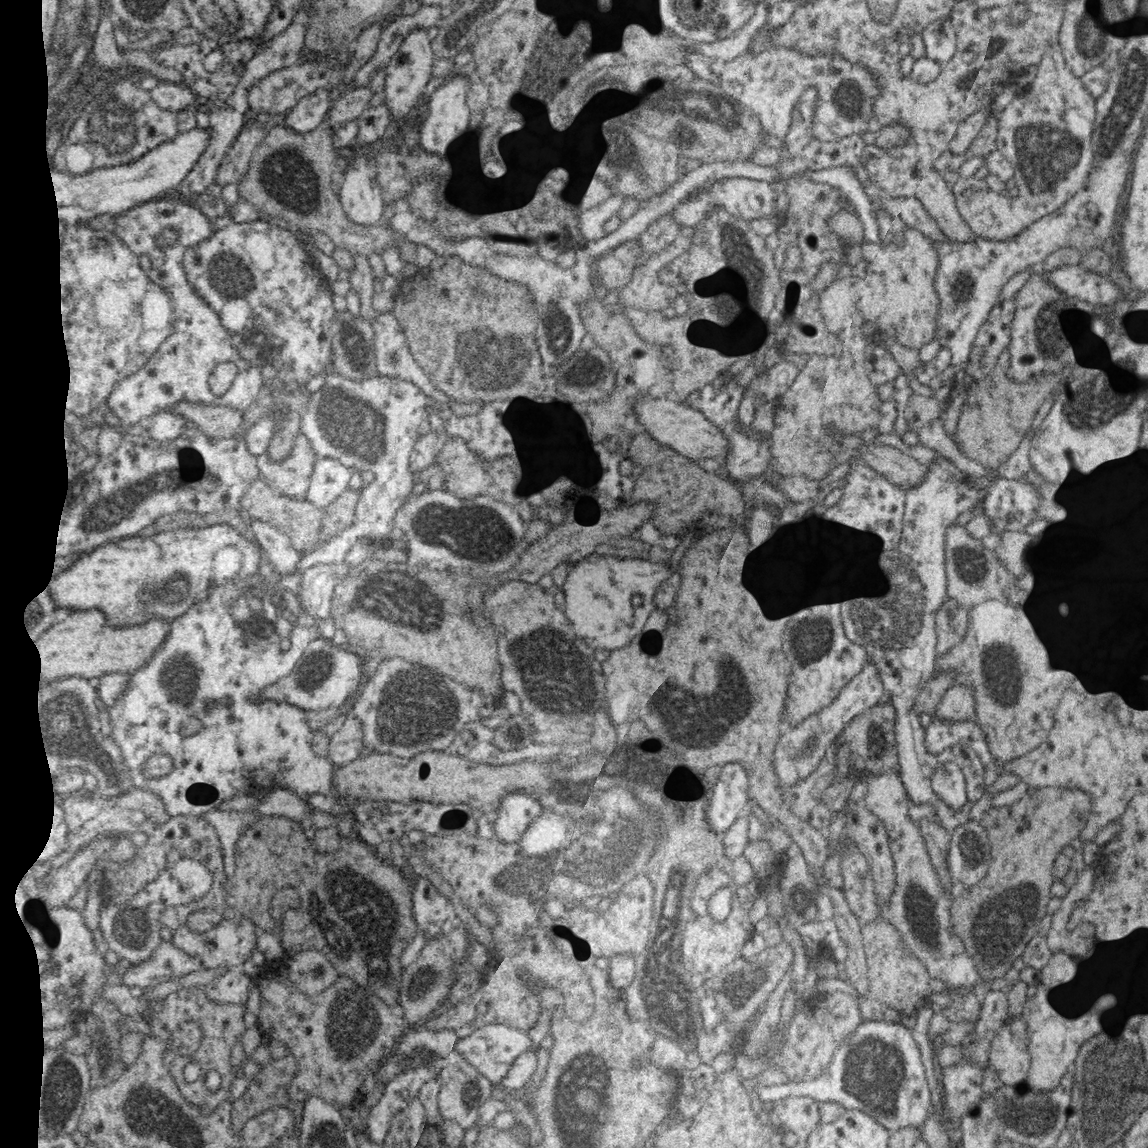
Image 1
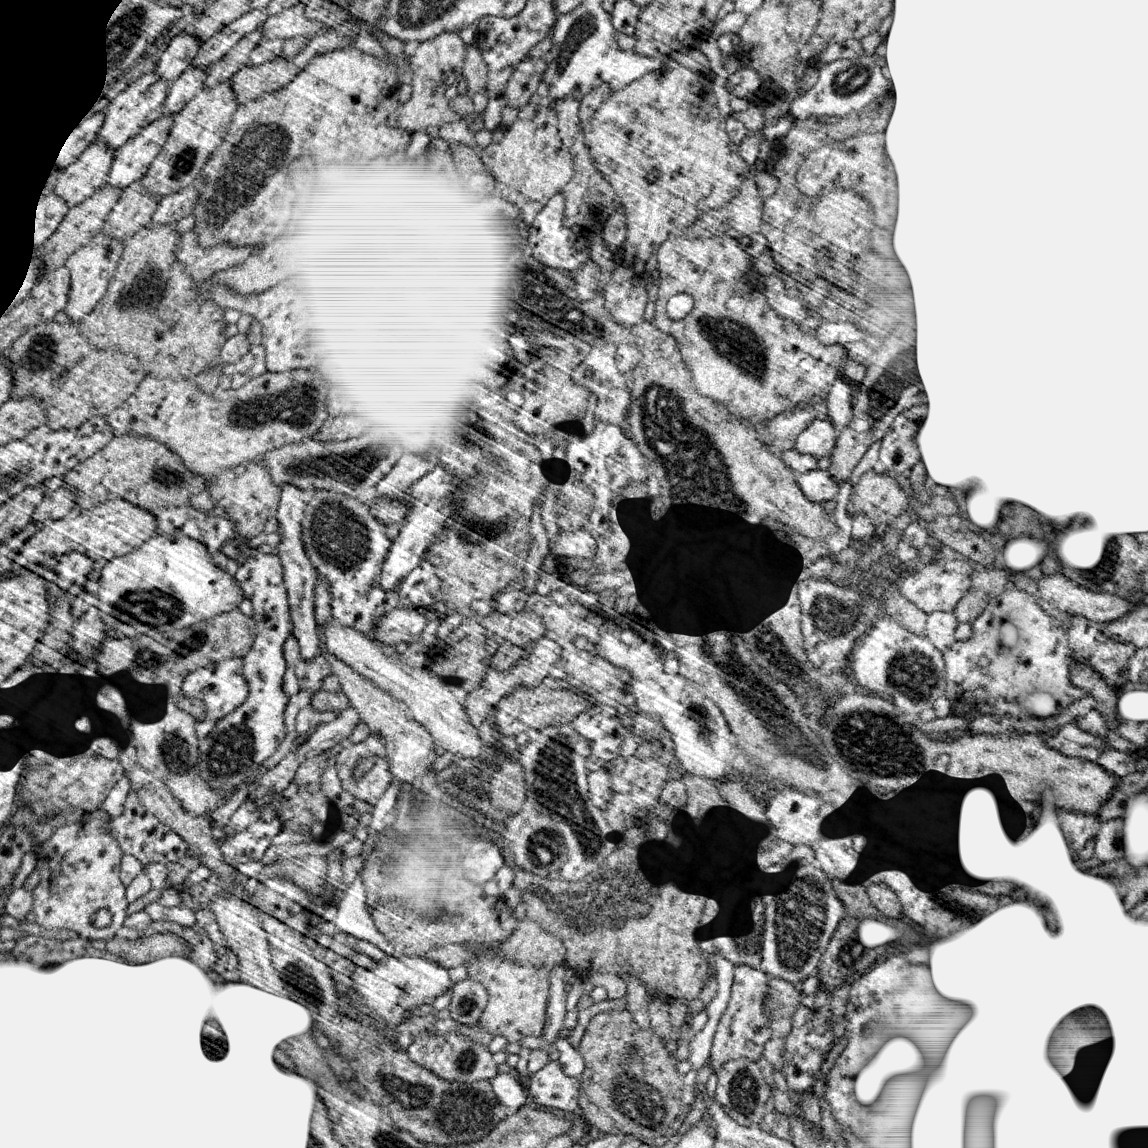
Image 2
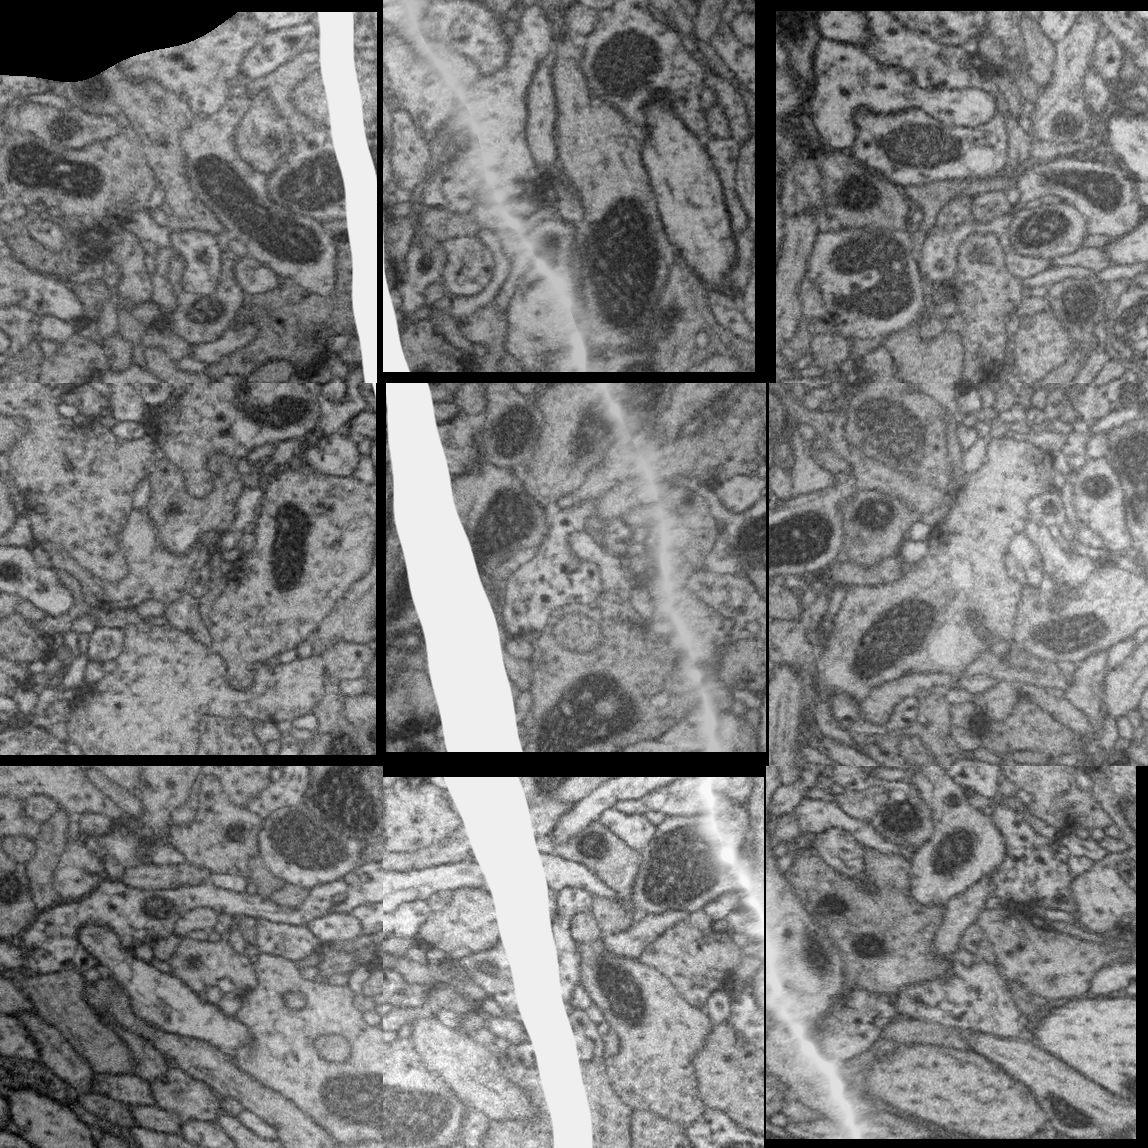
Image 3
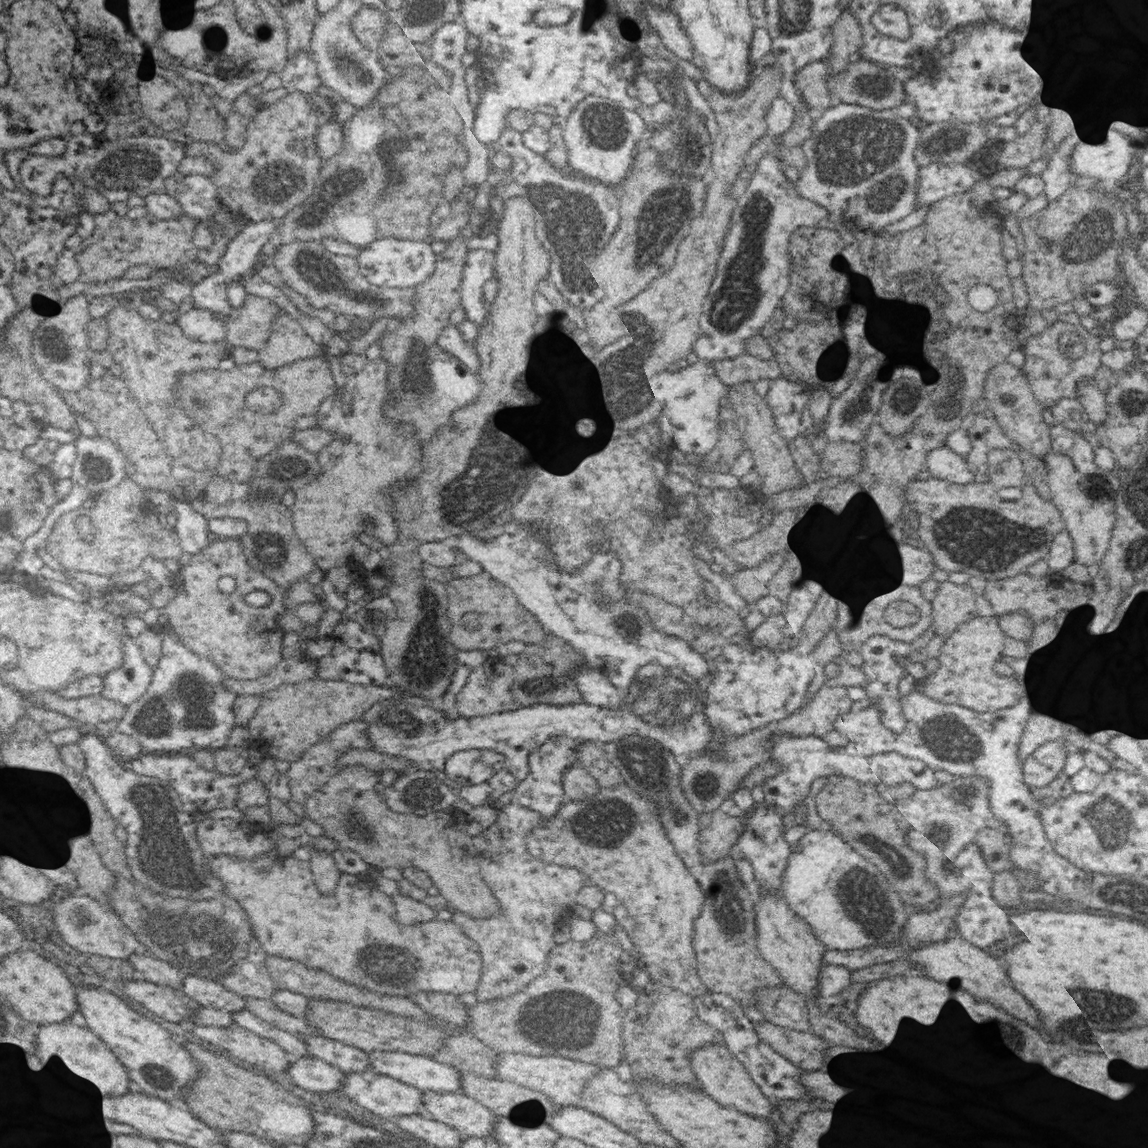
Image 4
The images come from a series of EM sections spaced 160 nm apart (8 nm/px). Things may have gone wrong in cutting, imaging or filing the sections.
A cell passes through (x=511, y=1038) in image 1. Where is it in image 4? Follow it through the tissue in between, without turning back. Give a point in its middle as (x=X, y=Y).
(x=240, y=259)

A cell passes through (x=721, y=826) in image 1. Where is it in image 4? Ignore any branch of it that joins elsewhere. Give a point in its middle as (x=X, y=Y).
(x=619, y=640)

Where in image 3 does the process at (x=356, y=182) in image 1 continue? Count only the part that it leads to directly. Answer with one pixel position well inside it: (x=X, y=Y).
(x=1147, y=242)

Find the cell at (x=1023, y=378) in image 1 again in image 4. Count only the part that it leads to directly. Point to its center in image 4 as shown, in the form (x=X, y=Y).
(x=941, y=822)

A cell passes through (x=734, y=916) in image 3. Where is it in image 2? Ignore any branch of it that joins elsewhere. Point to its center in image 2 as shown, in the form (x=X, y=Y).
(x=243, y=740)

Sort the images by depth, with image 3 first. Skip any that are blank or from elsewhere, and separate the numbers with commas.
3, 2, 4, 1

